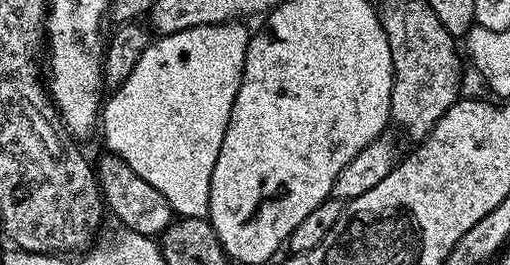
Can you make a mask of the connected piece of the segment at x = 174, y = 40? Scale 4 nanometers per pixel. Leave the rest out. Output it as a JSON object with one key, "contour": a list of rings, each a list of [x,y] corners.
{"contour":[[[231,21],[229,23],[213,23],[212,25],[200,25],[192,29],[184,29],[175,35],[164,35],[155,38],[148,49],[140,57],[134,72],[128,77],[126,83],[113,88],[114,95],[105,100],[104,106],[100,111],[100,131],[106,138],[105,150],[111,155],[119,155],[134,172],[148,185],[156,185],[160,193],[168,201],[171,212],[175,216],[185,217],[187,219],[204,219],[210,214],[210,190],[212,189],[212,169],[216,165],[216,157],[220,157],[220,145],[224,141],[224,133],[228,129],[228,117],[232,113],[232,105],[236,101],[236,93],[240,89],[240,81],[244,73],[244,61],[246,60],[246,50],[250,44],[251,32],[246,31],[245,22]]]}

